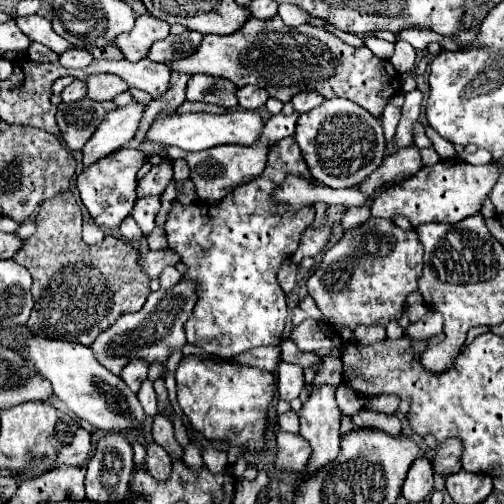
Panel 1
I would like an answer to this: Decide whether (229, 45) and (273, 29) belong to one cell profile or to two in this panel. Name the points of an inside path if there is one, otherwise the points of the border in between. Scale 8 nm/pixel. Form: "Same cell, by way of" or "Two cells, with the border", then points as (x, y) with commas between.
Same cell, by way of (251, 45)

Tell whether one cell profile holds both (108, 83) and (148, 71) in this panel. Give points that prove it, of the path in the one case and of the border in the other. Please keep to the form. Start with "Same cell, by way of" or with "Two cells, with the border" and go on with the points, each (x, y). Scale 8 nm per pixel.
Two cells, with the border (85, 81), (92, 74), (112, 73), (125, 80), (129, 87)

